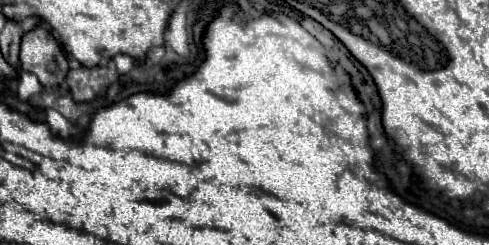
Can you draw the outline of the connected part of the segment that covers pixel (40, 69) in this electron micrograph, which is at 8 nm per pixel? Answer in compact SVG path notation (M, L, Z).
M44 27L24 33L20 43L20 65L24 71L34 73L44 89L58 87L68 73L62 47Z

